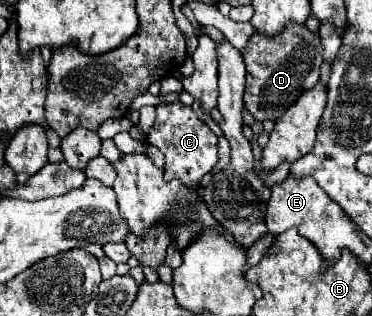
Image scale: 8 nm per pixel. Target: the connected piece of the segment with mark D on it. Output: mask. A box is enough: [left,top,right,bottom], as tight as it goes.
[243,25,323,121]

